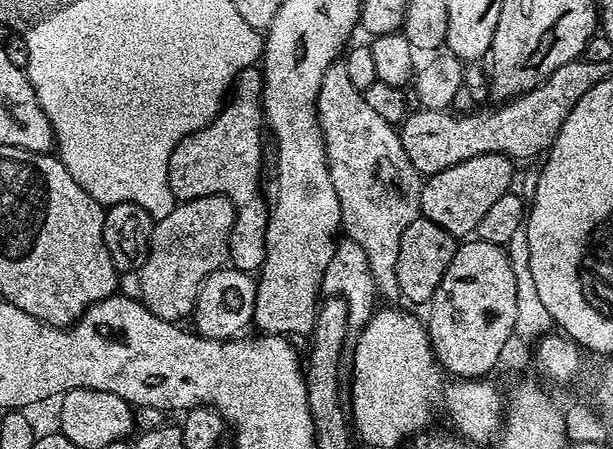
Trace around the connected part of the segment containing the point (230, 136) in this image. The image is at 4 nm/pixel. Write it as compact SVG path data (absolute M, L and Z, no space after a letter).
M253 65L238 73L230 92L230 98L220 108L219 115L211 119L202 129L190 133L170 153L168 180L170 189L178 201L224 195L236 206L236 220L232 226L232 238L228 241L228 253L233 264L243 270L255 272L266 261L266 229L268 228L269 204L264 203L260 192L260 162L264 159L264 143L260 138L266 135L264 122L264 72Z

